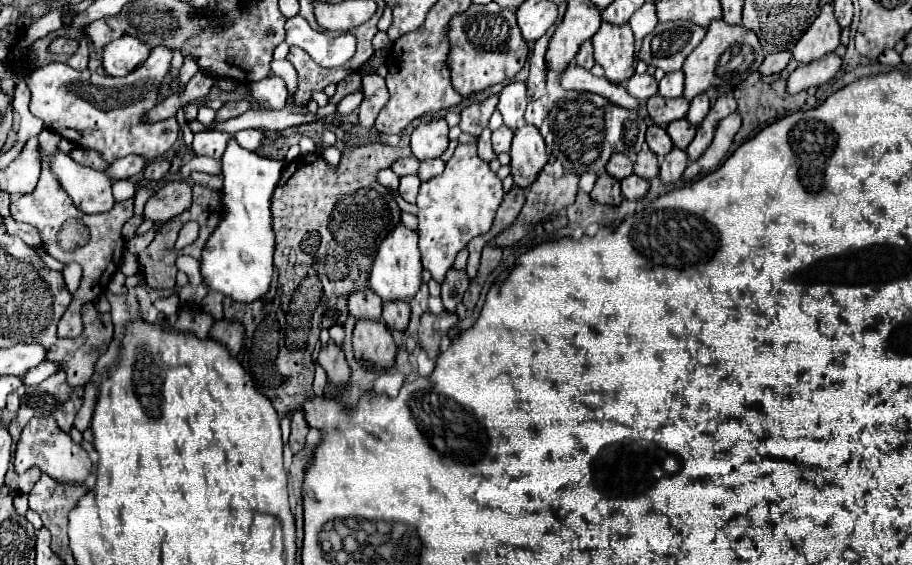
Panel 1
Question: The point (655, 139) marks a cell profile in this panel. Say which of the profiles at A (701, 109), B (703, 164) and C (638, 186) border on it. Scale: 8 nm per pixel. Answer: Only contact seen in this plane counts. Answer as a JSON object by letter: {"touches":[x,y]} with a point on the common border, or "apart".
{"A":"apart","B":"apart","C":"apart"}

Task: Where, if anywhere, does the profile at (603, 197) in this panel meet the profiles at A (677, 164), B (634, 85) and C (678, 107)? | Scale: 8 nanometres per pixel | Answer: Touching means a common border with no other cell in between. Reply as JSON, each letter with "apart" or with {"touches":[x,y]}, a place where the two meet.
{"A":"apart","B":"apart","C":"apart"}

